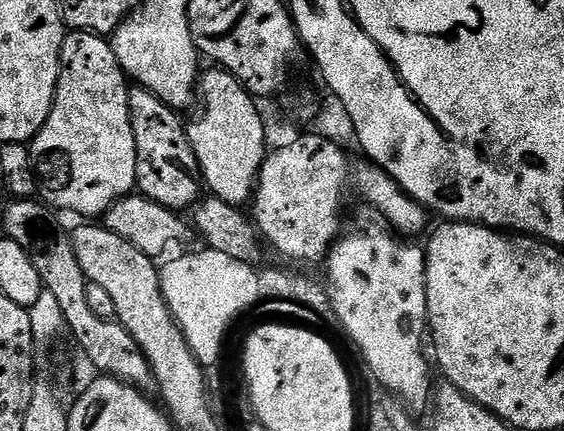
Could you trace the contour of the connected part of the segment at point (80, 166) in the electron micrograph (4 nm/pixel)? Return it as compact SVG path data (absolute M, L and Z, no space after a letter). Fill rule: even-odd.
M86 31L68 32L64 35L64 43L60 49L60 75L56 85L56 95L52 101L52 111L46 120L46 124L36 134L30 143L32 160L38 179L38 194L49 207L57 211L69 210L72 214L81 214L81 219L92 220L95 216L104 215L119 198L127 198L136 190L136 149L134 148L134 132L130 124L130 112L128 111L128 92L130 89L129 79L124 70L118 64L118 56L114 56L111 41L107 37L90 34Z

